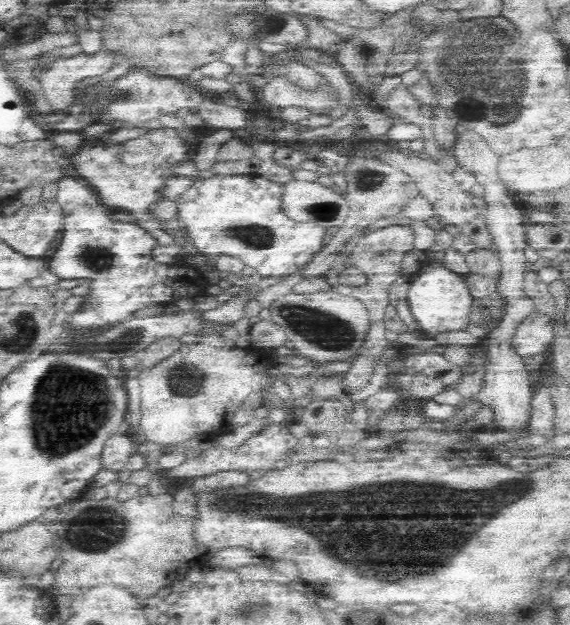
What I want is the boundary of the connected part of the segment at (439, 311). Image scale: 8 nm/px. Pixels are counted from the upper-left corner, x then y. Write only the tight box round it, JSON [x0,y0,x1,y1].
[407,263,473,337]

